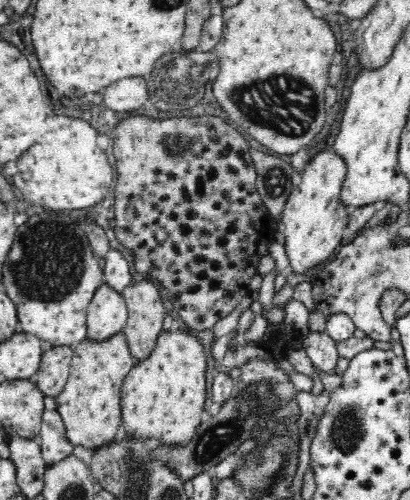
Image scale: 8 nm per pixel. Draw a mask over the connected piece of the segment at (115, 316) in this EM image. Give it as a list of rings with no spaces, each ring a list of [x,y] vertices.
[[[106,282],[95,290],[86,313],[86,338],[93,342],[103,342],[119,334],[128,320],[122,293],[115,292]]]

